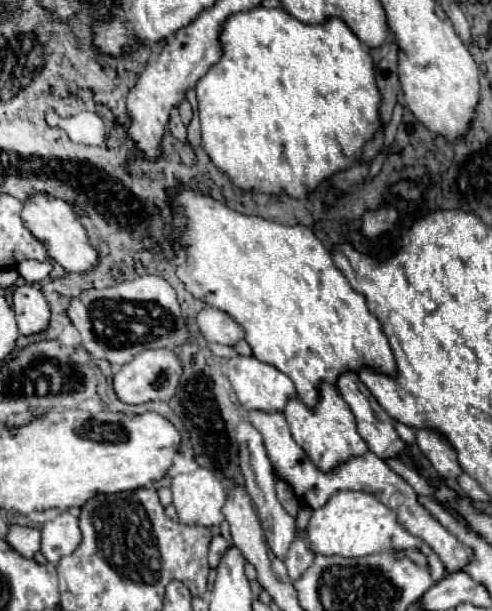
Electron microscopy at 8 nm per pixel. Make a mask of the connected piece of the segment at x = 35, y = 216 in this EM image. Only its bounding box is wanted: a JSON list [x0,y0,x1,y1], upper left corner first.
[22,194,98,272]

